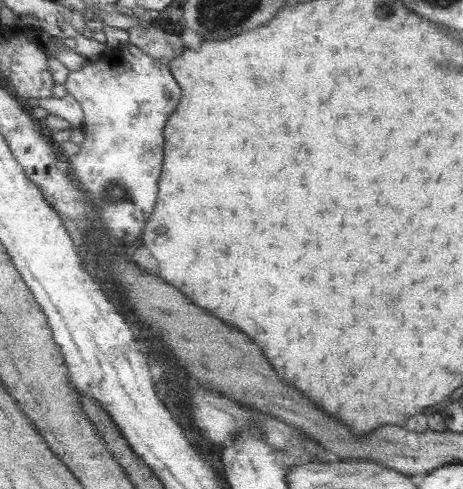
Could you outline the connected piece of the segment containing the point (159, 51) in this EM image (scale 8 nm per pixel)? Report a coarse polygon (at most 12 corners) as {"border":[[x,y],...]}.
{"border":[[156,23],[126,30],[130,44],[169,62],[187,50],[183,40]]}

